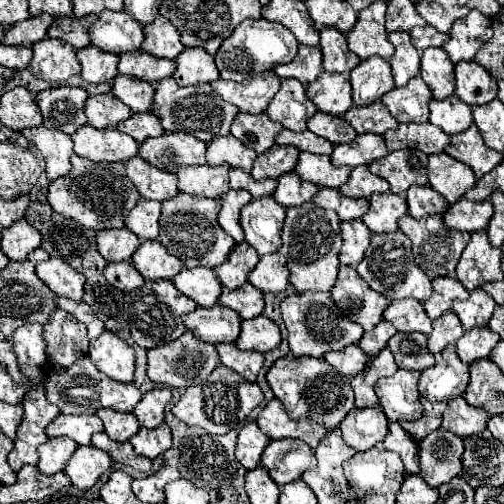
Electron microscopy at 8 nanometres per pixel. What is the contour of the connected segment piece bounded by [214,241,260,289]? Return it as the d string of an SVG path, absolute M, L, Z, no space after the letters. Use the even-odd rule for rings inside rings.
M242 241L232 249L230 257L214 269L214 273L218 275L220 283L226 289L238 289L248 281L248 273L252 271L252 267L258 261L260 261L260 257L254 251L254 247L250 247L246 241Z

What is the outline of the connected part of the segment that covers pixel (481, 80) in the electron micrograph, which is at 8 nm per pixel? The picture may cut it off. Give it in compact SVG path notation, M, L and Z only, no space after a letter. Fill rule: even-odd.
M474 61L456 63L456 95L468 105L486 105L496 97L496 81Z

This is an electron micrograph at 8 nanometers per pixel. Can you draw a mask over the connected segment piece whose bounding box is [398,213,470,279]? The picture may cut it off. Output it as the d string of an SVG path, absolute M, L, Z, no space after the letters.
M406 213L400 219L398 225L400 225L400 231L404 235L408 235L408 239L412 241L412 253L414 253L414 259L416 259L418 267L430 279L440 277L440 275L448 275L448 277L454 275L456 263L458 263L464 247L470 243L470 233L462 233L462 231L446 227L444 219L440 215L426 215L426 217L420 217L420 219L414 219Z

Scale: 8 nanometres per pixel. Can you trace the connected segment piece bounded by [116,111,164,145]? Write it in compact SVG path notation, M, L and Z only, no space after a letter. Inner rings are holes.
M134 113L126 121L116 125L118 131L130 135L138 145L150 137L158 137L164 133L160 119L154 113Z

